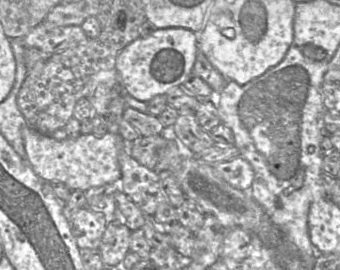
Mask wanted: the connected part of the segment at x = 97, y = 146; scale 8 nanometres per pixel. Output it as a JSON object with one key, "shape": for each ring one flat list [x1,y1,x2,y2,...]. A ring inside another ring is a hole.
{"shape":[[26,126,22,130,26,161,33,171,45,183,60,182,71,191,87,191,91,187,100,187,120,181,121,171,118,152,124,144,118,132,107,132,103,136,81,134,76,139,57,140,52,135,44,135]]}

